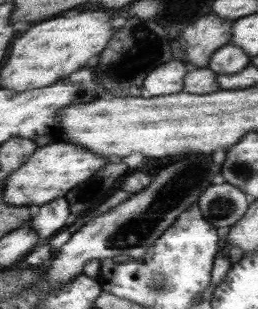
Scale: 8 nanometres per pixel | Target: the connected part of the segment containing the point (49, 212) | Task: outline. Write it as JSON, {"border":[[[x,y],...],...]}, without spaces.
{"border":[[[67,198],[53,199],[52,202],[39,206],[39,212],[33,217],[35,232],[39,239],[46,242],[69,224],[71,210]]]}

